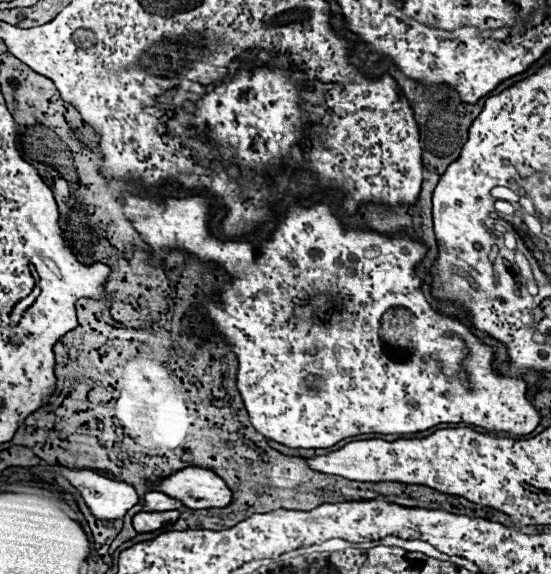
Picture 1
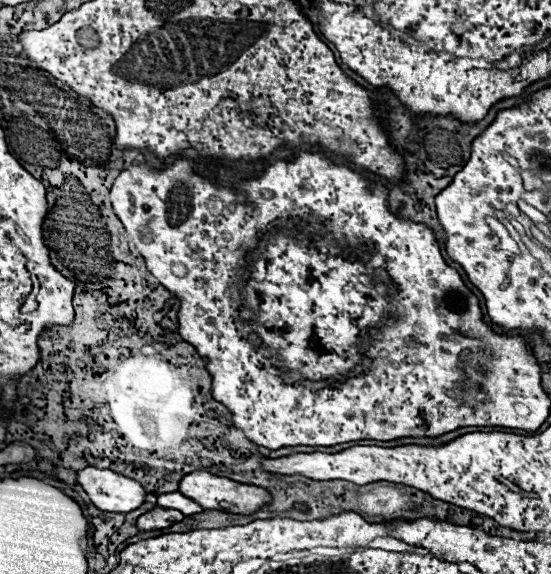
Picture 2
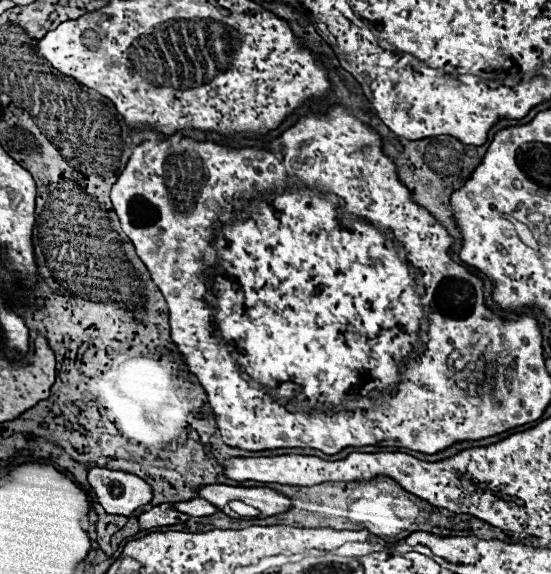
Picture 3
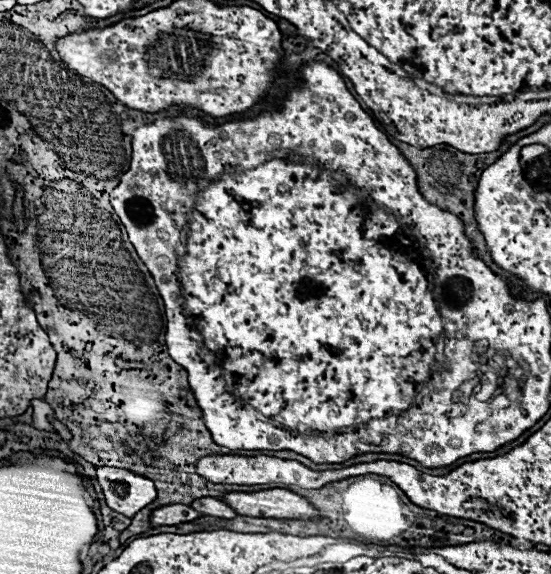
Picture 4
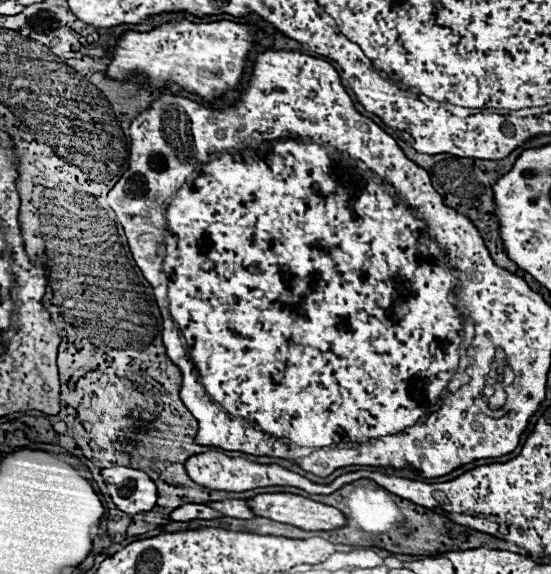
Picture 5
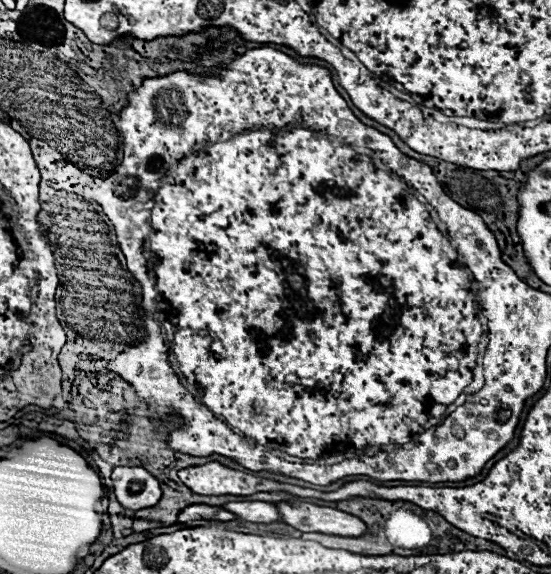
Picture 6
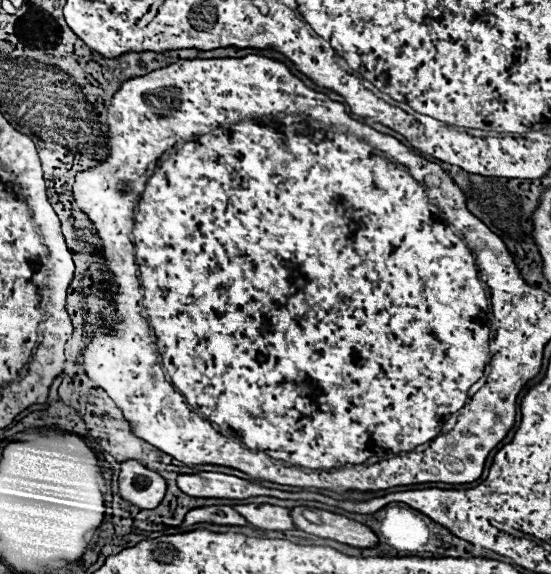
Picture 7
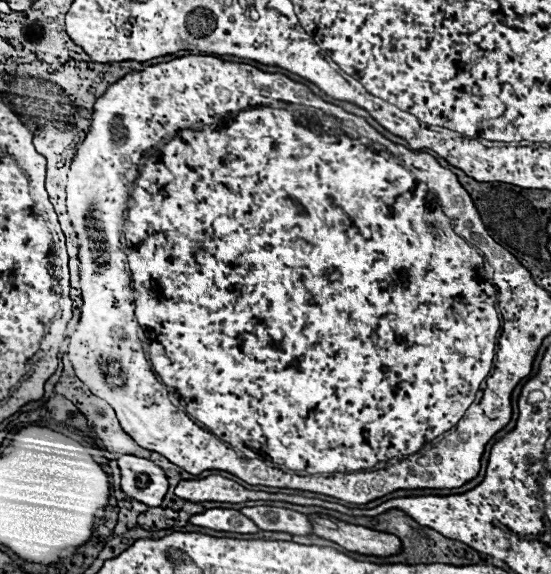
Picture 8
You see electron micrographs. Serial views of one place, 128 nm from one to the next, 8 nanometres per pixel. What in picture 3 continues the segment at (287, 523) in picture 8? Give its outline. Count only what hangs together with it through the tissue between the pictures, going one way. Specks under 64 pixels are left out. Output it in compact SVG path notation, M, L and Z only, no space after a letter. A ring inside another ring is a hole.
M194 498L188 502L176 502L174 506L176 506L176 510L182 510L188 516L212 516L212 514L220 512L216 506L212 506L204 498Z

